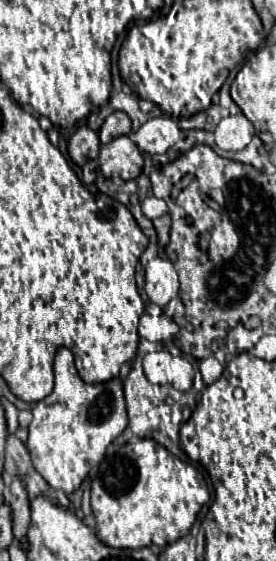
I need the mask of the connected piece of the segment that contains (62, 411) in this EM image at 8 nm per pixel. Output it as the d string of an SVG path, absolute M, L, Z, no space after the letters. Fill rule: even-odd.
M61 347L57 351L53 369L55 389L33 407L27 449L35 471L51 485L51 489L71 495L79 489L89 471L103 461L111 441L127 427L127 409L121 379L111 379L103 385L85 383L75 369L73 353L69 349Z

